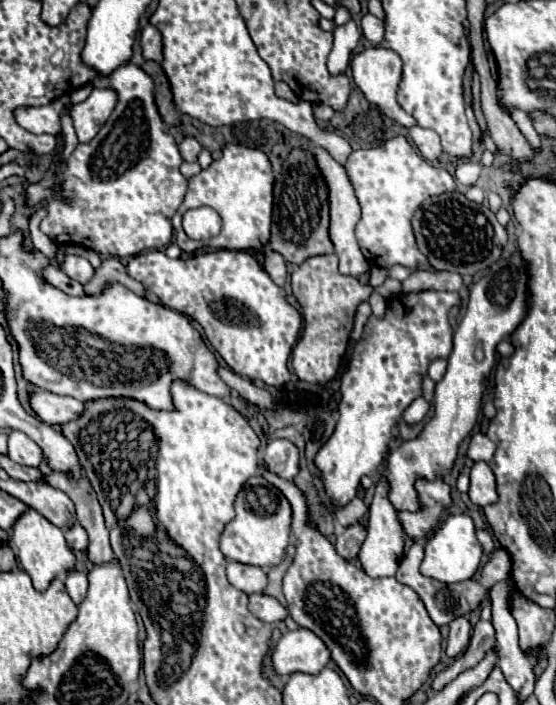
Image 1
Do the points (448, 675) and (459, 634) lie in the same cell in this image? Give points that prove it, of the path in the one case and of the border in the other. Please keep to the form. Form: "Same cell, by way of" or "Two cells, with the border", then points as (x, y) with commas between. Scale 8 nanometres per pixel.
Two cells, with the border (455, 659), (456, 657), (463, 655), (464, 651), (468, 649), (468, 645), (470, 644), (472, 627)

